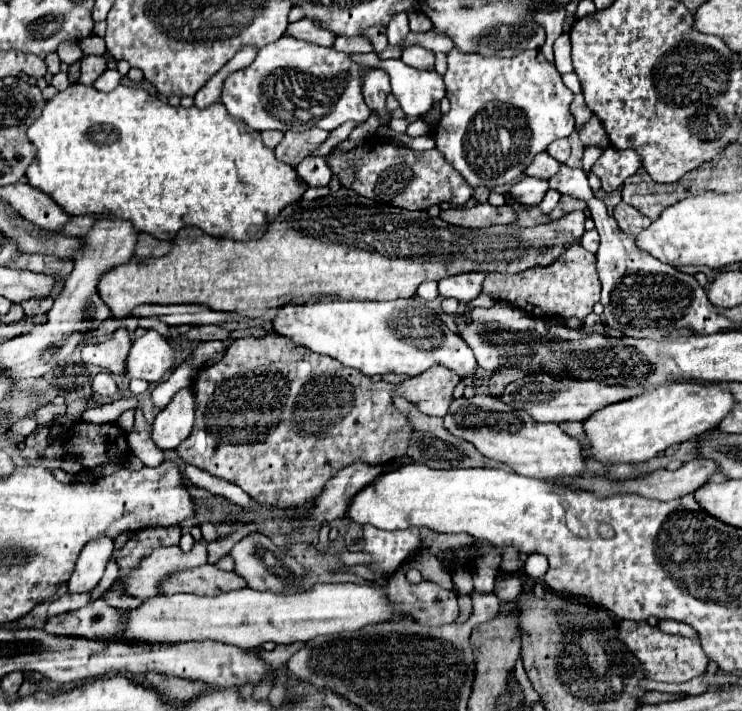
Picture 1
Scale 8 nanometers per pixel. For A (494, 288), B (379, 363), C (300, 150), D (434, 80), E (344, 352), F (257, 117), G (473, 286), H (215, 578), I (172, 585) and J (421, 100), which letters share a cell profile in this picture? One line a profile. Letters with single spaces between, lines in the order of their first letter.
A
B E
C
D J
F
G
H I

